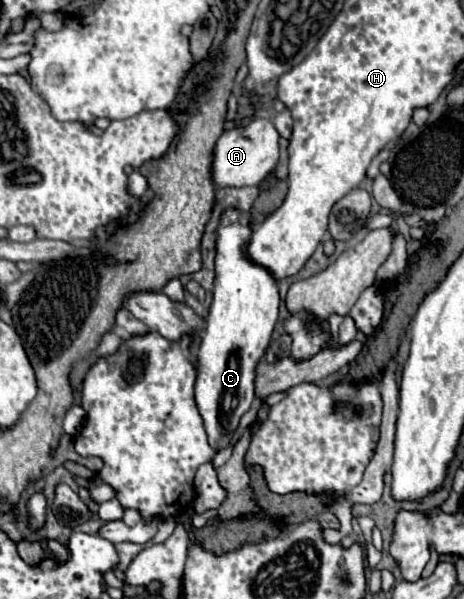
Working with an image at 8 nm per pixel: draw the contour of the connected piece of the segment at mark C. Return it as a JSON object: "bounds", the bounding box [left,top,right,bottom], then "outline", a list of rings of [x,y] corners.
{"bounds":[195,210,279,452],"outline":[[[227,210],[219,226],[217,258],[215,258],[215,292],[209,316],[205,318],[205,332],[195,352],[197,382],[195,400],[205,422],[211,448],[215,452],[227,448],[237,432],[239,420],[249,412],[255,400],[257,362],[263,360],[275,322],[279,316],[279,292],[275,278],[261,266],[243,256],[243,246],[251,234],[249,224],[241,222],[237,210]]]}

